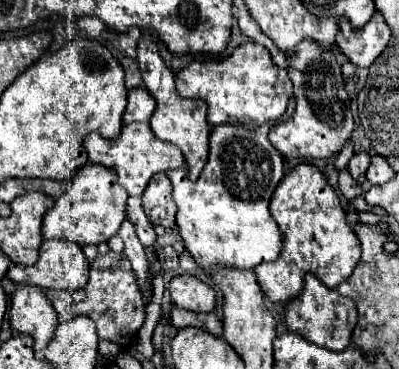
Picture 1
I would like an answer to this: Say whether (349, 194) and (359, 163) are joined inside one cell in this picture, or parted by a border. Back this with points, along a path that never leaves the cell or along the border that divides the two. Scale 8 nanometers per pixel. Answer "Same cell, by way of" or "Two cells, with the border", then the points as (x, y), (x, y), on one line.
Two cells, with the border (346, 169), (349, 170), (350, 176), (362, 187)

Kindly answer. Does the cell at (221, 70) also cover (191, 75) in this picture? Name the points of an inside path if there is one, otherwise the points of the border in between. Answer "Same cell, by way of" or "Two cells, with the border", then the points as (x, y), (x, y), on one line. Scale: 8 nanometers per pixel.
Same cell, by way of (194, 78)

